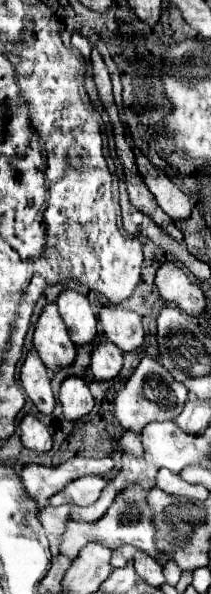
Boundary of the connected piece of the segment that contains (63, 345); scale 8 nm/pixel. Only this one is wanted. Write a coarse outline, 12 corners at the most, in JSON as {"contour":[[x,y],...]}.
{"contour":[[54,303],[36,323],[34,349],[54,373],[70,367],[76,345]]}

